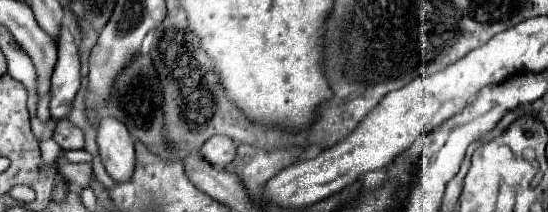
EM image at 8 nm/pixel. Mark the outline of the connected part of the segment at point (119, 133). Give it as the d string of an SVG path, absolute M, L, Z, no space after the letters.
M103 117L97 127L97 145L109 177L117 183L129 181L135 169L135 147L127 127L113 117Z

